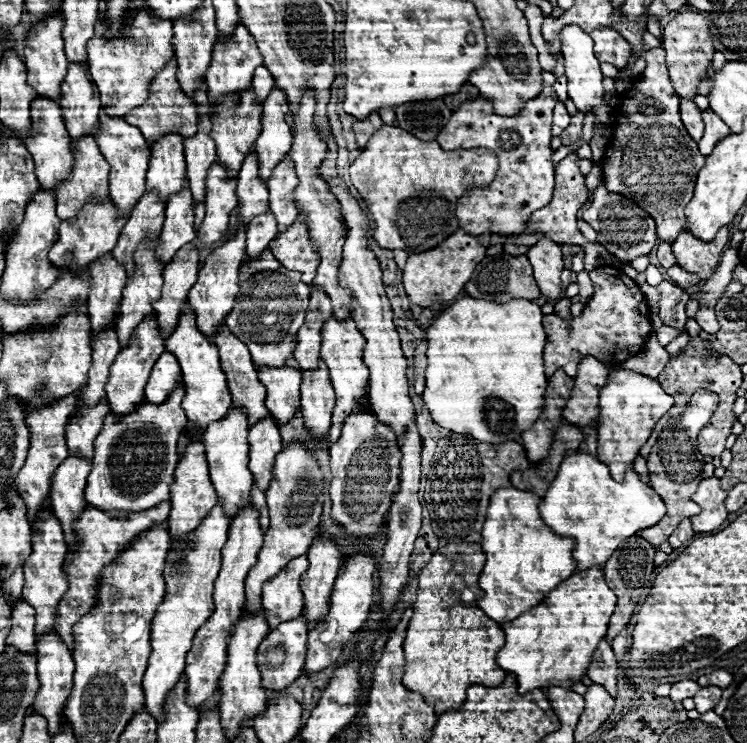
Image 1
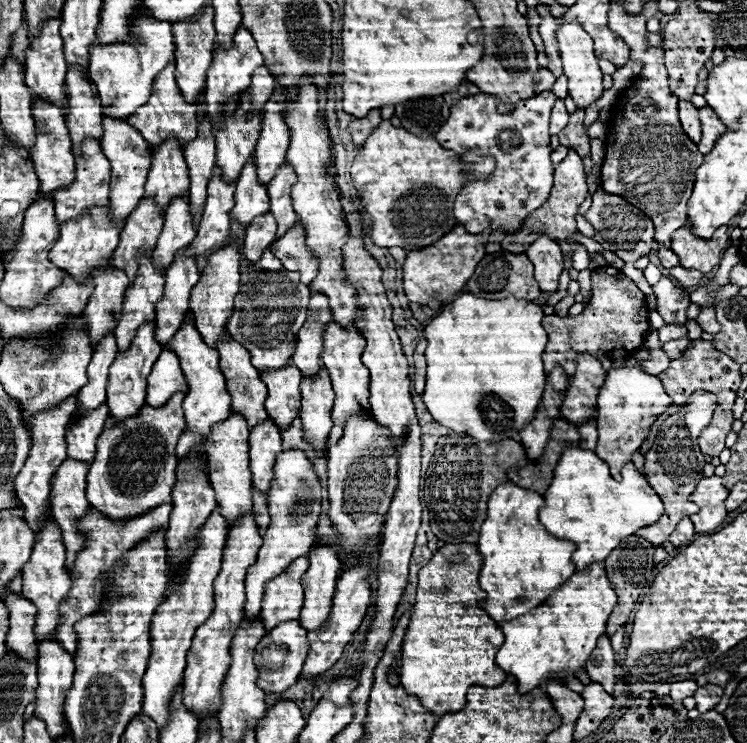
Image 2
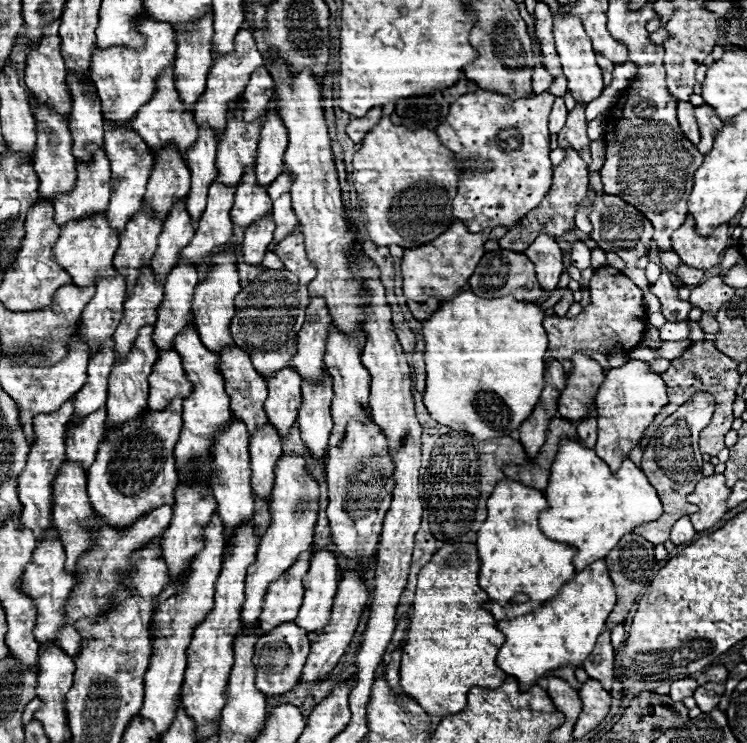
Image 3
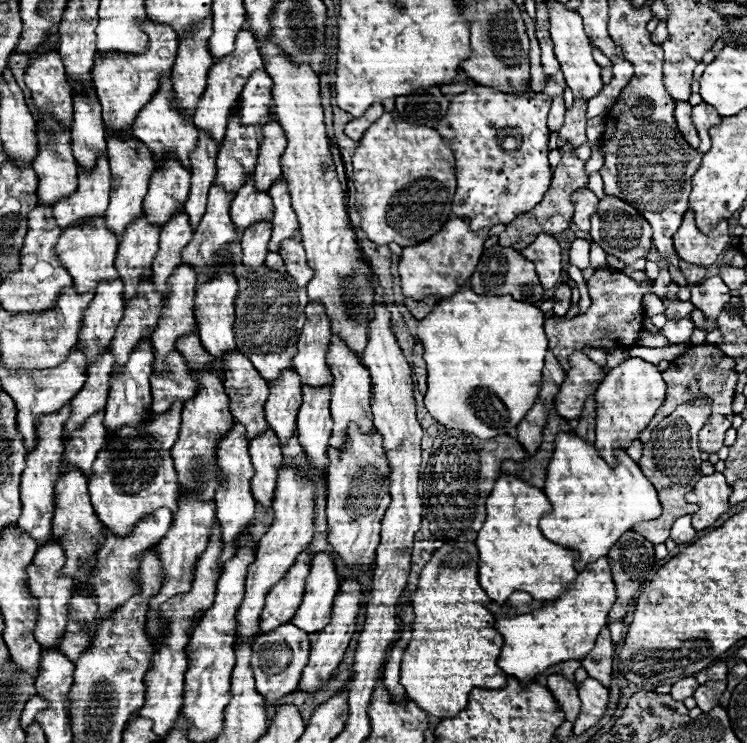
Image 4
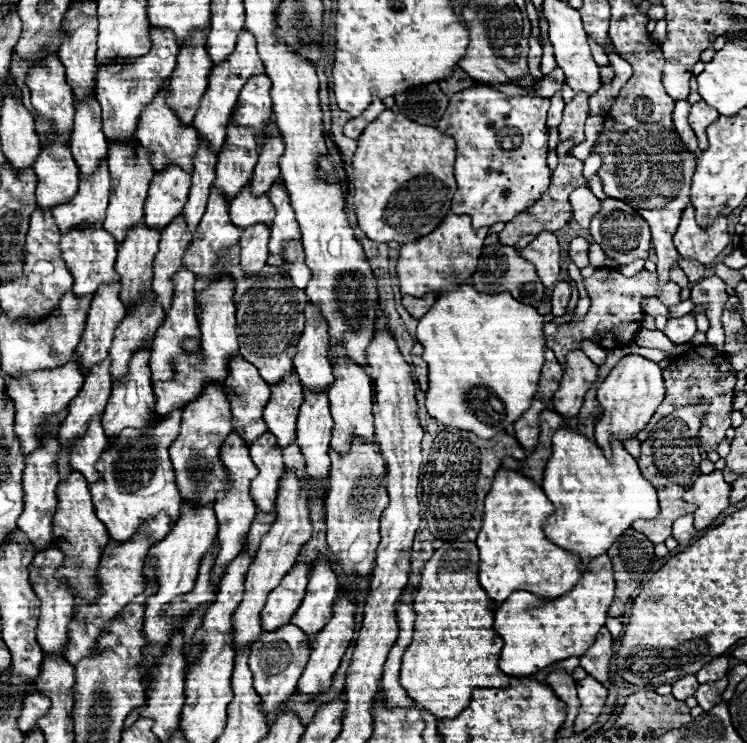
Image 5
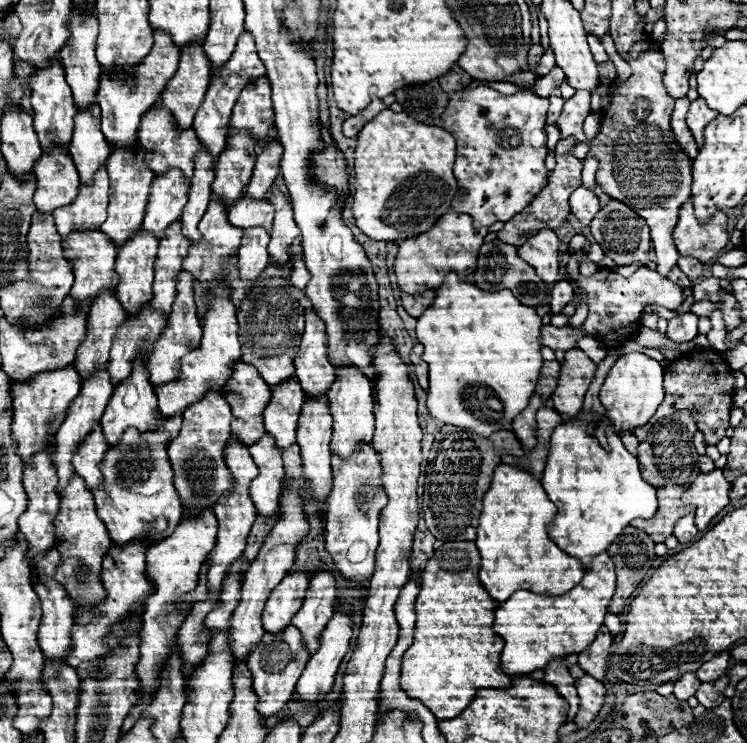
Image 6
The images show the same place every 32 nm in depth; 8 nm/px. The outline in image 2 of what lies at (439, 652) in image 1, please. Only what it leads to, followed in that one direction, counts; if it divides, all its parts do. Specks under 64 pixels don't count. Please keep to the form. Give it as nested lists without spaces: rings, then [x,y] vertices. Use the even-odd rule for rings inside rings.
[[[446,544],[418,574],[416,602],[412,606],[410,626],[402,644],[402,666],[400,666],[400,686],[416,696],[424,708],[434,716],[444,716],[458,712],[466,704],[466,692],[470,686],[496,688],[506,680],[506,672],[496,664],[496,652],[504,644],[504,634],[482,608],[480,602],[486,600],[486,592],[478,586],[478,574],[482,568],[482,556],[476,544]]]

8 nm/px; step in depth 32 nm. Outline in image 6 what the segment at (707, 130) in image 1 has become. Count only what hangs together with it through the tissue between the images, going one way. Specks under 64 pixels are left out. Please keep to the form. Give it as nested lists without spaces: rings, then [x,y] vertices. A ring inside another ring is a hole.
[[[696,98],[692,104],[690,104],[690,110],[688,110],[688,116],[686,116],[686,126],[690,128],[694,140],[700,144],[700,140],[704,140],[704,124],[712,122],[714,118],[718,116],[716,110],[708,108],[706,102],[702,98]]]

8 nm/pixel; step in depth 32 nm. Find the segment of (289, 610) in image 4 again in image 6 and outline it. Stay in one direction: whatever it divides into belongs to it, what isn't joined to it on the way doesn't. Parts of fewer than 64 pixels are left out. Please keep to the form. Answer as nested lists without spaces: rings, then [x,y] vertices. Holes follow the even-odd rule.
[[[292,572],[282,578],[282,582],[272,590],[266,608],[262,612],[262,622],[266,632],[282,632],[296,612],[302,608],[302,600],[308,590],[308,576],[304,572]]]

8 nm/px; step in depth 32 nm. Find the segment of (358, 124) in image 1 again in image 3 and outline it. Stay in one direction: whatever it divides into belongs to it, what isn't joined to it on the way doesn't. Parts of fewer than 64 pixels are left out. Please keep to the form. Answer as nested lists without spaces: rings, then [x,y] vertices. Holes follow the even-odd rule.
[[[380,106],[370,108],[364,118],[356,118],[356,120],[352,120],[352,122],[346,126],[346,134],[348,134],[356,144],[360,144],[360,142],[364,140],[364,136],[368,134],[370,126],[376,124],[376,120],[378,120],[380,116],[382,116],[382,108],[380,108]]]

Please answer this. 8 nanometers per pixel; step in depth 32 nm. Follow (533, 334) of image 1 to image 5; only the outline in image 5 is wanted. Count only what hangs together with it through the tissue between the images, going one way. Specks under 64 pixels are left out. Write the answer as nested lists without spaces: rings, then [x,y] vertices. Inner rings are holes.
[[[454,284],[452,290],[438,294],[434,306],[418,320],[416,338],[424,346],[422,358],[428,362],[428,414],[446,426],[476,432],[480,438],[492,438],[496,432],[512,432],[516,416],[528,408],[536,394],[540,370],[544,364],[544,320],[534,306],[520,304],[510,292],[484,294],[470,284]]]

